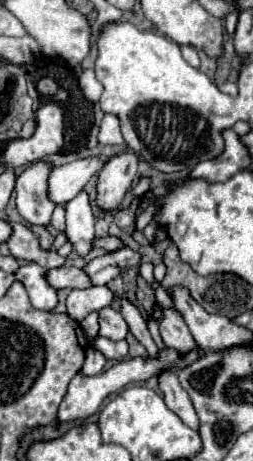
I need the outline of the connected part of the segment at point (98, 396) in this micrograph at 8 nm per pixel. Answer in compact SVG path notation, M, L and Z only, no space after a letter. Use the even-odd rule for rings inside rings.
M165 347L159 351L157 357L133 357L133 359L123 359L119 363L115 363L111 369L99 373L99 375L93 375L93 377L85 377L85 375L75 375L69 383L69 389L67 389L67 395L63 397L61 401L61 407L59 407L59 413L57 413L57 421L59 423L71 423L75 419L87 419L91 417L93 413L99 411L103 399L119 389L123 389L125 385L129 383L135 383L135 381L147 381L149 377L159 377L163 371L179 371L187 365L191 365L193 361L197 361L199 357L203 357L205 351L203 349L193 349L189 353L179 353L171 347Z

